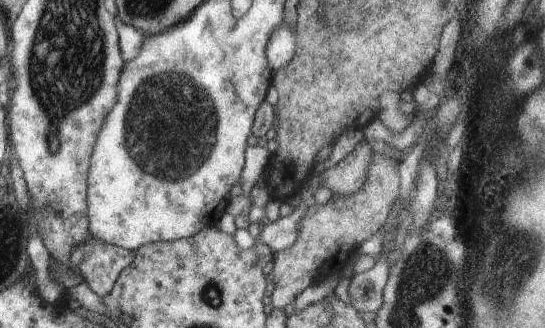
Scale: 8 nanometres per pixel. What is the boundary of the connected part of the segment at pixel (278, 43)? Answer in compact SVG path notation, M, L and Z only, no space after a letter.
M281 23L272 33L266 48L266 57L273 72L283 68L296 54L296 28L289 30Z

